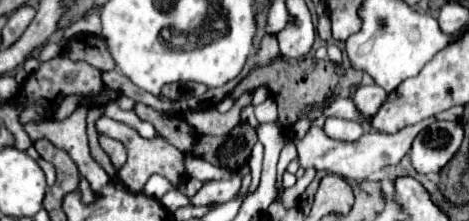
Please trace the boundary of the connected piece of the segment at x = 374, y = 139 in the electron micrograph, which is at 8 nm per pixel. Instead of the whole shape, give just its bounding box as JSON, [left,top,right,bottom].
[297,118,435,180]

